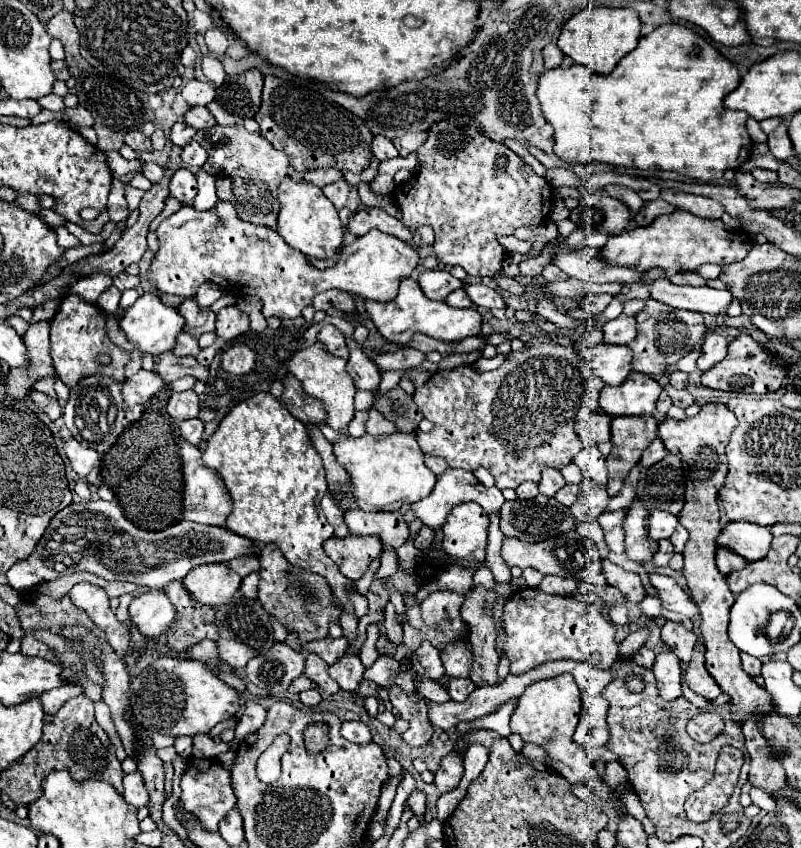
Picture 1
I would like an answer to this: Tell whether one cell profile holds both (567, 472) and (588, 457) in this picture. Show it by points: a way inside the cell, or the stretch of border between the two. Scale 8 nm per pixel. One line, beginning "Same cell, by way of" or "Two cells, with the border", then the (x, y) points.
Two cells, with the border (573, 462), (579, 467), (579, 470), (582, 472), (583, 475), (583, 481), (579, 485)

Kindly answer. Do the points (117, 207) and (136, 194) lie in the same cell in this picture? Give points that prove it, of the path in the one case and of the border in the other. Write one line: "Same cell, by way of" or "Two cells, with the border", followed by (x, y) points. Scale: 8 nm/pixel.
Two cells, with the border (125, 185), (125, 198), (129, 210), (131, 212)

